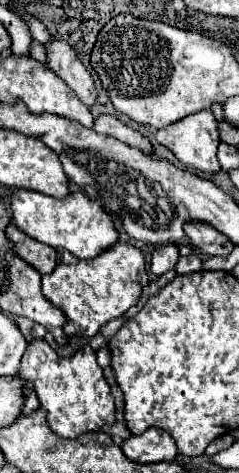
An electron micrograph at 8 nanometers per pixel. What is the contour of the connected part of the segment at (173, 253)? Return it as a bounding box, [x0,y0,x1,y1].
[150,243,180,275]

